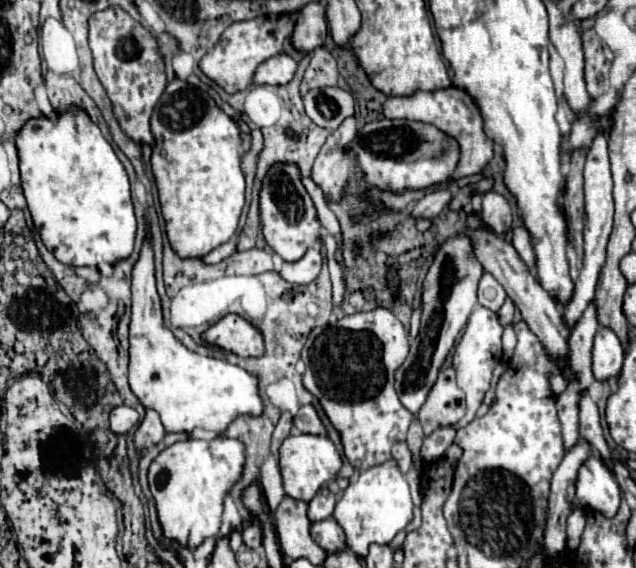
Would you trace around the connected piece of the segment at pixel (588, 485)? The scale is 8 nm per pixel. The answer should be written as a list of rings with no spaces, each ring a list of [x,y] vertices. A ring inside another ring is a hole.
[[[592,455],[586,463],[582,463],[582,471],[578,471],[576,499],[582,507],[602,511],[606,517],[616,515],[620,505],[620,489],[600,457]]]

